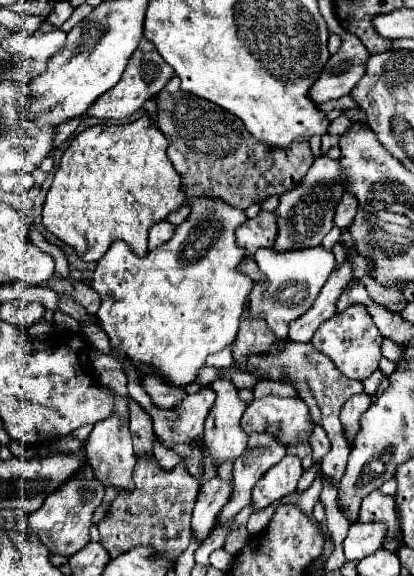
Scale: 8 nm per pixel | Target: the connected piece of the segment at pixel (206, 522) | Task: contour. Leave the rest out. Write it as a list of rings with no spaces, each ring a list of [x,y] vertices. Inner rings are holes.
[[[214,477],[202,485],[192,513],[192,535],[198,543],[204,543],[204,539],[216,527],[218,515],[230,501],[230,495],[232,483],[222,481],[220,477]]]

